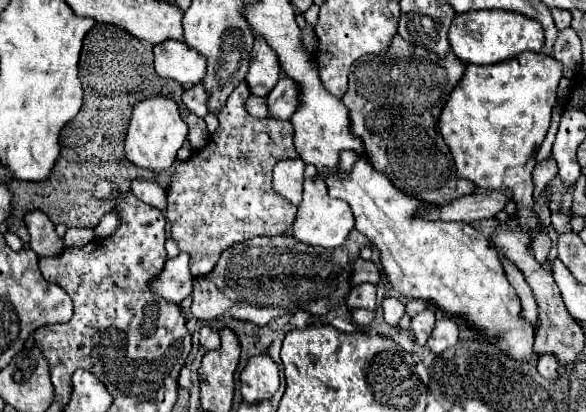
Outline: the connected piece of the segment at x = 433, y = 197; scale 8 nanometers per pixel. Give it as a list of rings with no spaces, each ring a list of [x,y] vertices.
[[[396,35],[384,57],[360,59],[356,61],[356,65],[352,65],[350,87],[342,99],[344,105],[350,109],[352,131],[358,137],[362,137],[374,167],[384,171],[390,177],[390,181],[404,193],[436,205],[444,205],[458,197],[476,193],[476,185],[458,179],[452,155],[438,133],[440,109],[446,103],[446,97],[450,95],[454,85],[462,79],[462,75],[464,75],[464,65],[462,61],[458,61],[458,57],[452,51],[446,55],[446,59],[438,59],[434,53],[414,47],[412,43]]]

